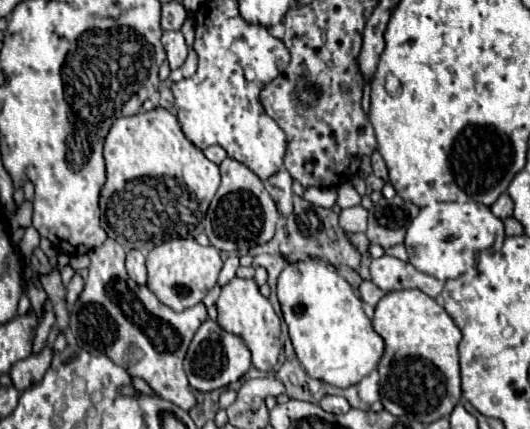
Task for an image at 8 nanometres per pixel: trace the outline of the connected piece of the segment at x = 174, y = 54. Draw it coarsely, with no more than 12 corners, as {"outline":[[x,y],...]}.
{"outline":[[163,32],[171,70],[183,66],[187,44],[181,32]]}

